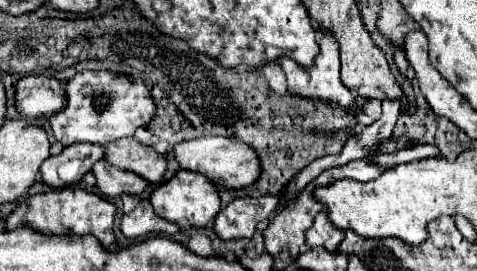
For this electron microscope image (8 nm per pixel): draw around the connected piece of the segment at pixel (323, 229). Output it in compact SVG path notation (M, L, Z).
M320 212L314 218L312 228L308 228L308 232L306 232L306 246L308 248L322 246L328 252L336 252L336 248L342 242L342 238L344 238L344 232L334 228L330 224L330 220L326 220L326 212Z

